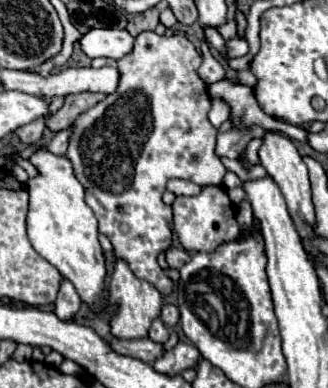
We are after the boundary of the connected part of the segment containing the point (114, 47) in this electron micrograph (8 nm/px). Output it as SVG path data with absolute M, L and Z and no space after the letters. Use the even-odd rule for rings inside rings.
M91 29L91 33L85 33L79 43L91 59L121 59L133 51L135 39L125 29Z

